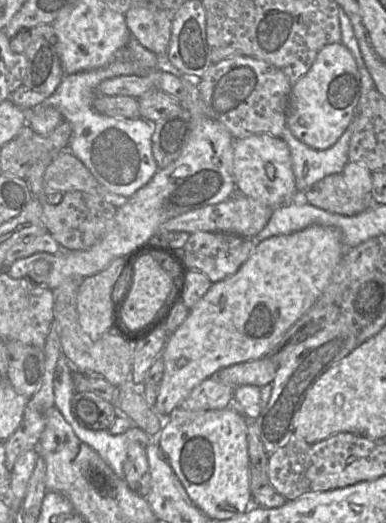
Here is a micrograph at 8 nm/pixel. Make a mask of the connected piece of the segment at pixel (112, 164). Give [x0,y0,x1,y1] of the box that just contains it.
[40,37,159,199]

